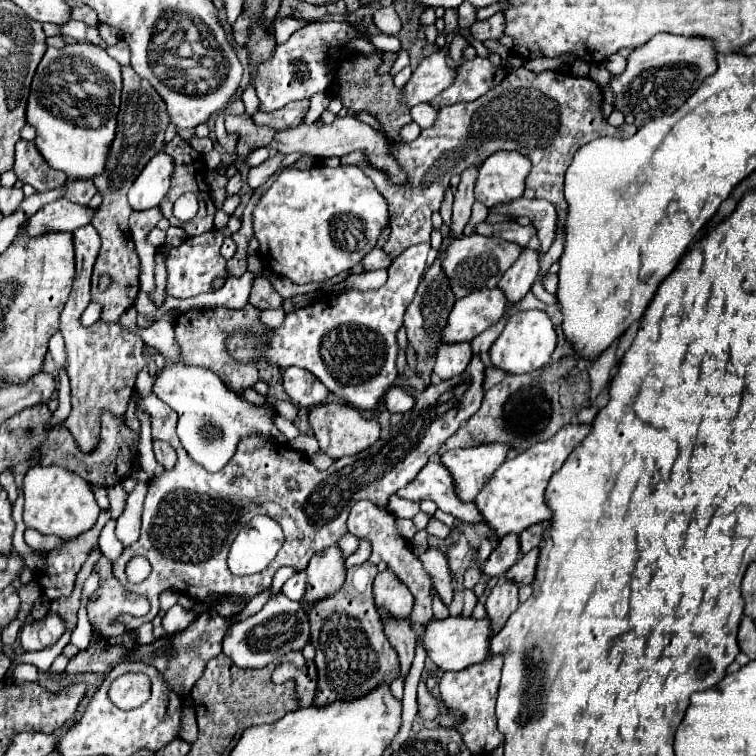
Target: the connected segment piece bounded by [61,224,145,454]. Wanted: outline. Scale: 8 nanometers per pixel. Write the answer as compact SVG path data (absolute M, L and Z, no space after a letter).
M87 224L73 232L73 246L75 246L75 266L77 276L71 290L71 296L63 308L61 314L61 334L65 338L67 348L67 364L65 370L71 380L71 414L63 422L63 426L71 432L81 452L89 454L97 448L101 436L101 416L103 412L111 412L115 418L121 418L127 410L129 398L133 394L137 372L145 366L145 360L141 356L143 340L139 334L129 332L119 323L95 322L91 326L81 324L81 314L91 302L91 272L95 258L99 254L99 234L97 230Z

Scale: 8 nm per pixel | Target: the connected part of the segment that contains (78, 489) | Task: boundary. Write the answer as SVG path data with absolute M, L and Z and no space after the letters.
M33 466L27 470L23 480L25 512L23 522L27 528L35 528L41 534L53 534L63 540L77 538L85 530L91 530L97 522L101 508L93 498L93 490L75 472L61 466Z

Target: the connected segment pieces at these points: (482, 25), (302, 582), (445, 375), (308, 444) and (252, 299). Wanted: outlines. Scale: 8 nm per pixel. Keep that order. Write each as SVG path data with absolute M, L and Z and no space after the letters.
M497 12L495 16L491 16L487 20L477 20L469 30L471 30L471 36L475 40L485 42L485 40L497 40L497 38L501 38L503 26L505 26L505 18L503 18L501 12Z
M295 574L295 576L291 576L291 578L283 584L281 594L285 594L287 598L299 602L299 600L303 598L303 594L305 594L305 586L307 586L305 574Z
M457 344L457 346L441 346L437 354L437 364L435 364L435 374L441 380L449 380L451 376L463 374L467 364L471 362L471 344Z
M297 436L295 440L291 440L291 448L305 454L305 456L313 456L319 452L319 446L313 436Z
M257 276L253 282L251 296L249 296L249 304L259 310L267 310L267 308L279 308L283 304L283 300L265 276Z

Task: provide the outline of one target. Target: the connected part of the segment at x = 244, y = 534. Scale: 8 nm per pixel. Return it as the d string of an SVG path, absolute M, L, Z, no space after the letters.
M255 516L247 522L230 546L227 564L235 576L261 572L283 544L283 530L271 518Z

